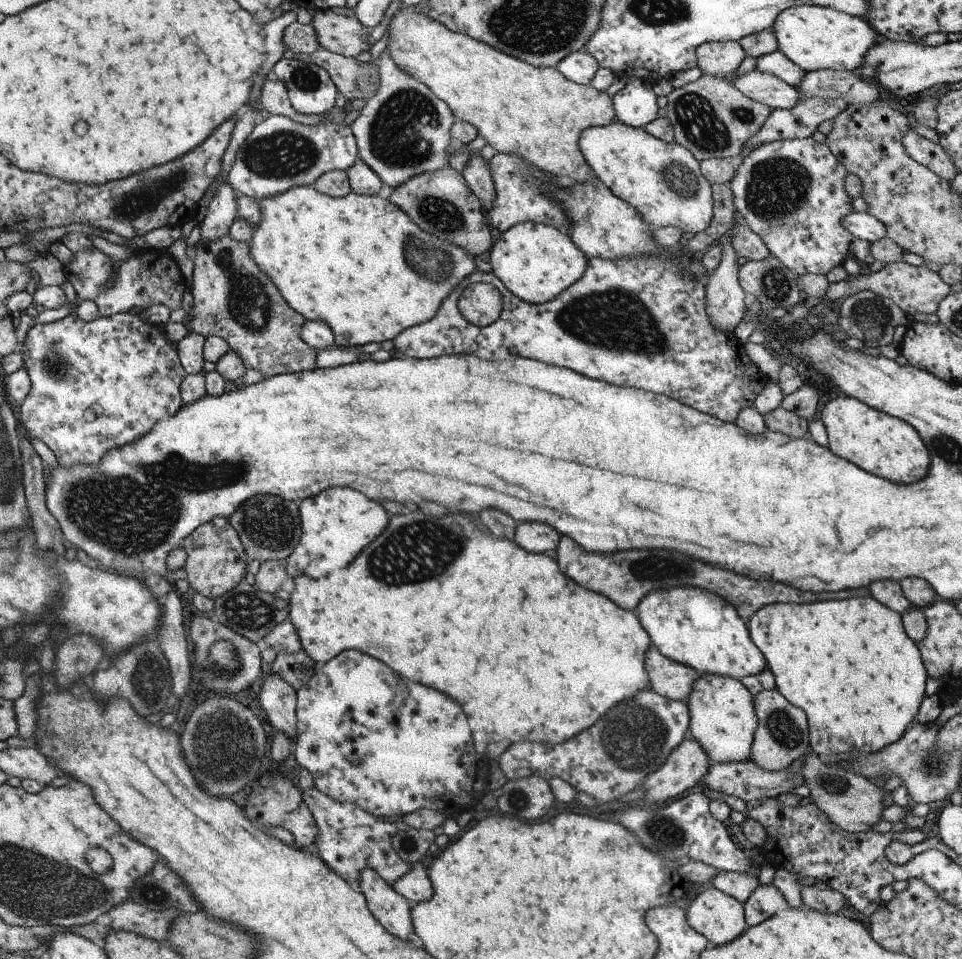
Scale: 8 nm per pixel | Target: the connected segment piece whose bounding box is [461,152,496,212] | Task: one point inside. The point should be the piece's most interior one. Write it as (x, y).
(477, 175)

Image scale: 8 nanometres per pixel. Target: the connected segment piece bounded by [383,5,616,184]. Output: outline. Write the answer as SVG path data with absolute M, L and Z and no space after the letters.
M415 5L410 7L398 8L391 18L389 24L389 33L386 32L383 46L387 46L392 60L396 63L399 69L402 69L410 76L422 81L430 90L439 98L442 99L450 107L450 110L454 113L454 116L461 121L469 122L478 129L478 134L484 136L496 152L508 153L509 155L517 155L524 161L536 168L540 169L543 173L550 174L554 178L561 178L570 182L584 182L586 179L590 179L593 174L587 160L584 158L582 152L579 149L579 136L585 128L593 126L604 126L610 124L616 116L615 108L612 102L613 98L604 92L596 90L591 84L581 85L571 80L568 80L557 67L538 67L528 62L523 61L515 56L510 56L480 39L472 38L465 33L452 32L447 26L444 26L441 22L434 20L431 16L428 16L421 10L421 5Z

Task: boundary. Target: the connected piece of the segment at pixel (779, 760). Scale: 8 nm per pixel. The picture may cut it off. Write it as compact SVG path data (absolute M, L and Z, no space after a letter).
M778 689L762 690L755 697L758 726L751 744L750 760L767 771L784 771L794 760L808 752L809 726L802 708L788 702Z

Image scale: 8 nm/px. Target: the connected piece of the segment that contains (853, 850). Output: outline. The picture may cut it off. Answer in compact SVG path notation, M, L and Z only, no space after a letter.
M776 798L749 803L745 814L766 829L768 840L760 850L773 866L786 869L800 878L826 882L832 889L841 892L850 906L864 916L872 917L881 905L879 892L883 886L912 877L921 879L922 874L928 872L926 866L934 870L932 864L920 864L914 872L914 864L894 865L886 858L885 850L891 842L915 845L926 839L919 829L905 828L899 833L889 831L883 834L873 831L851 833L835 825L814 803L781 808Z

